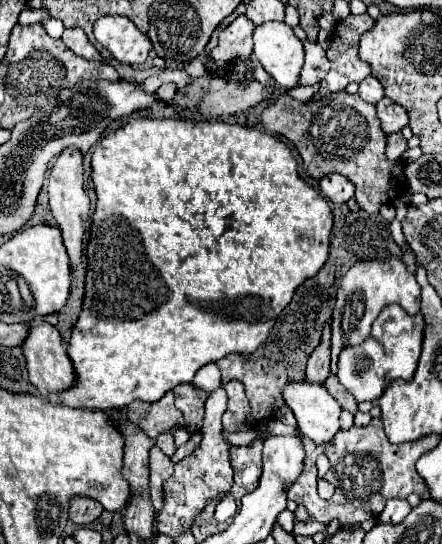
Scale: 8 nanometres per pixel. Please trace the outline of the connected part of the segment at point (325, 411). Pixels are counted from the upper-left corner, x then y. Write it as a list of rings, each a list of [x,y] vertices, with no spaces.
[[[307,380],[289,382],[283,386],[283,400],[293,410],[299,430],[315,444],[329,442],[341,428],[341,408],[325,384],[307,384]]]

